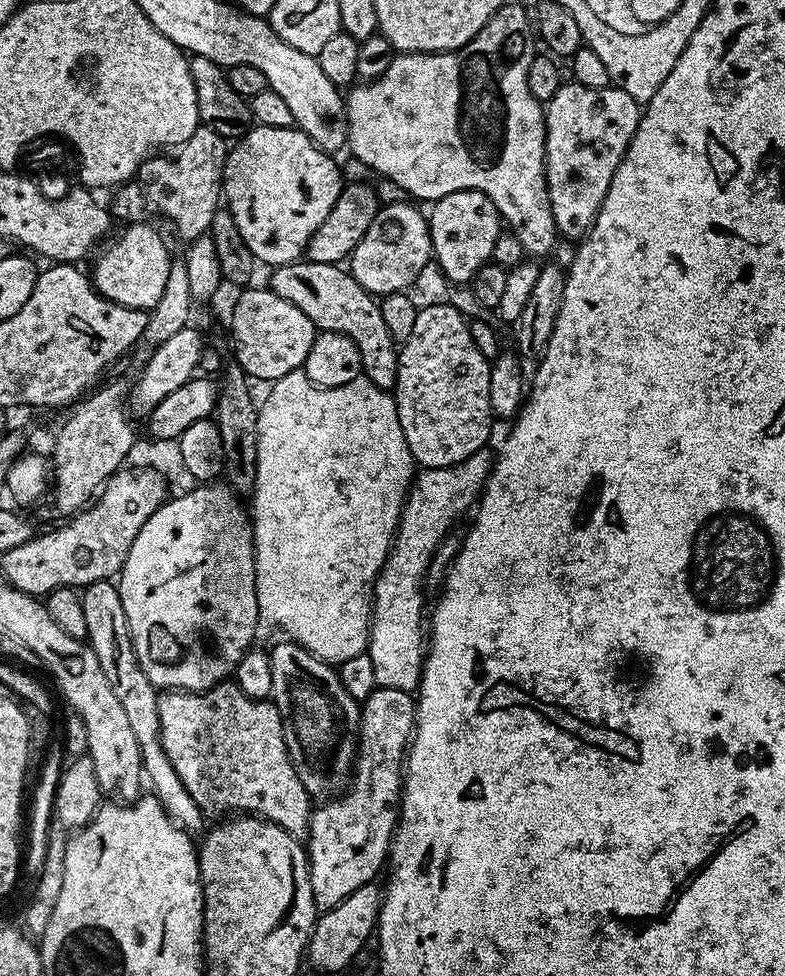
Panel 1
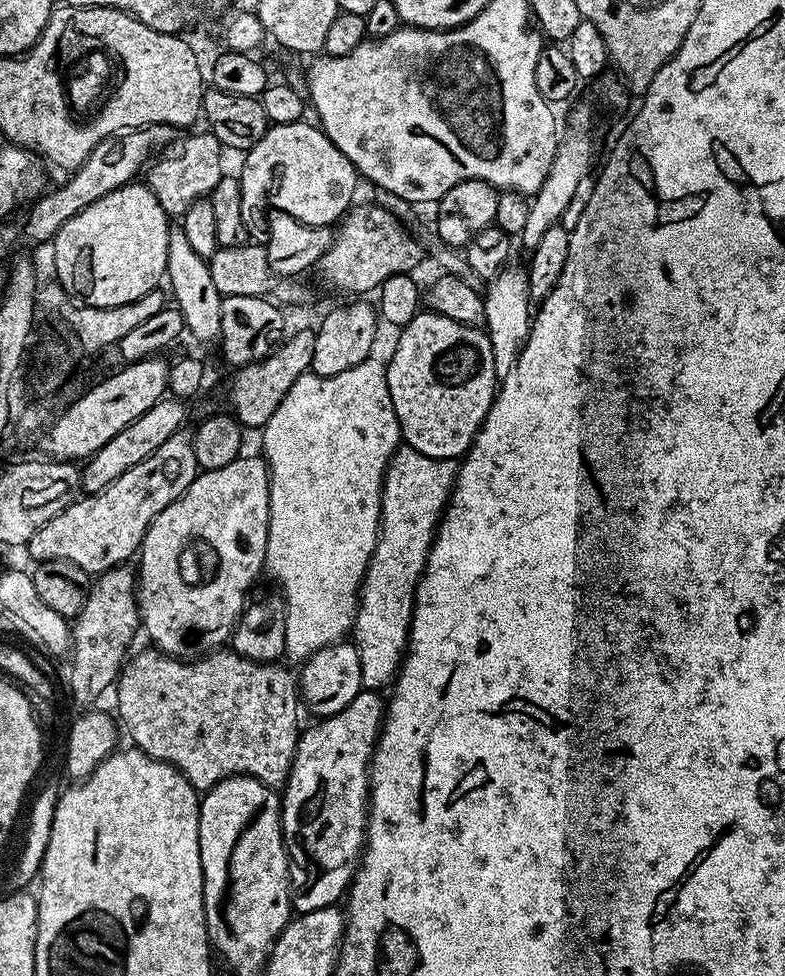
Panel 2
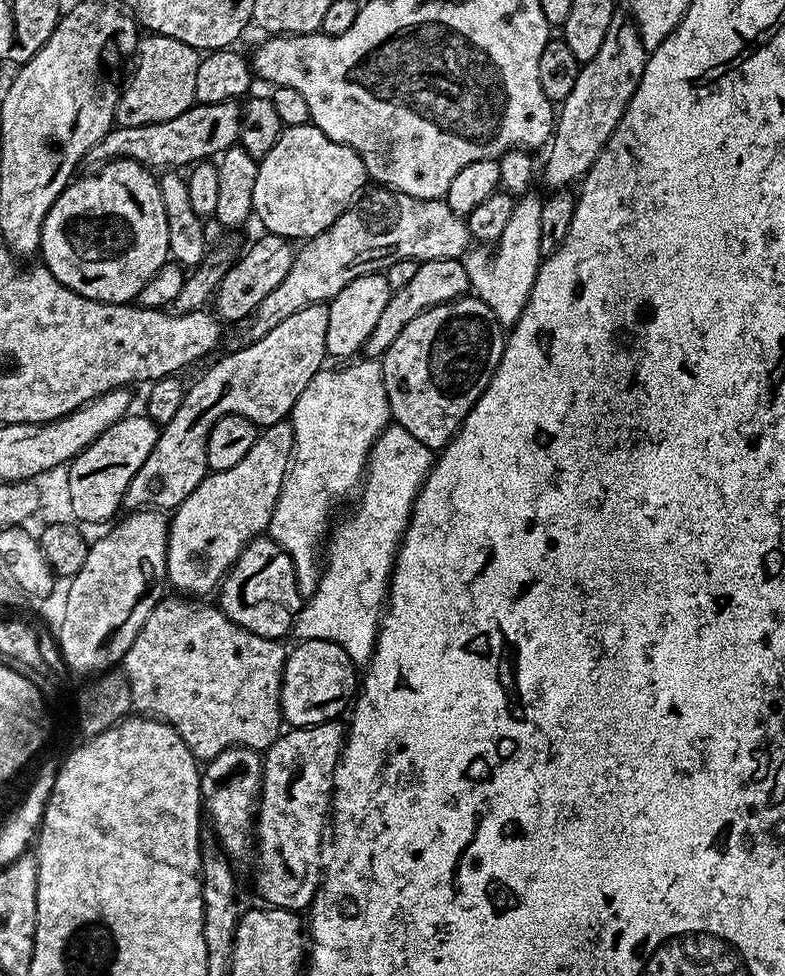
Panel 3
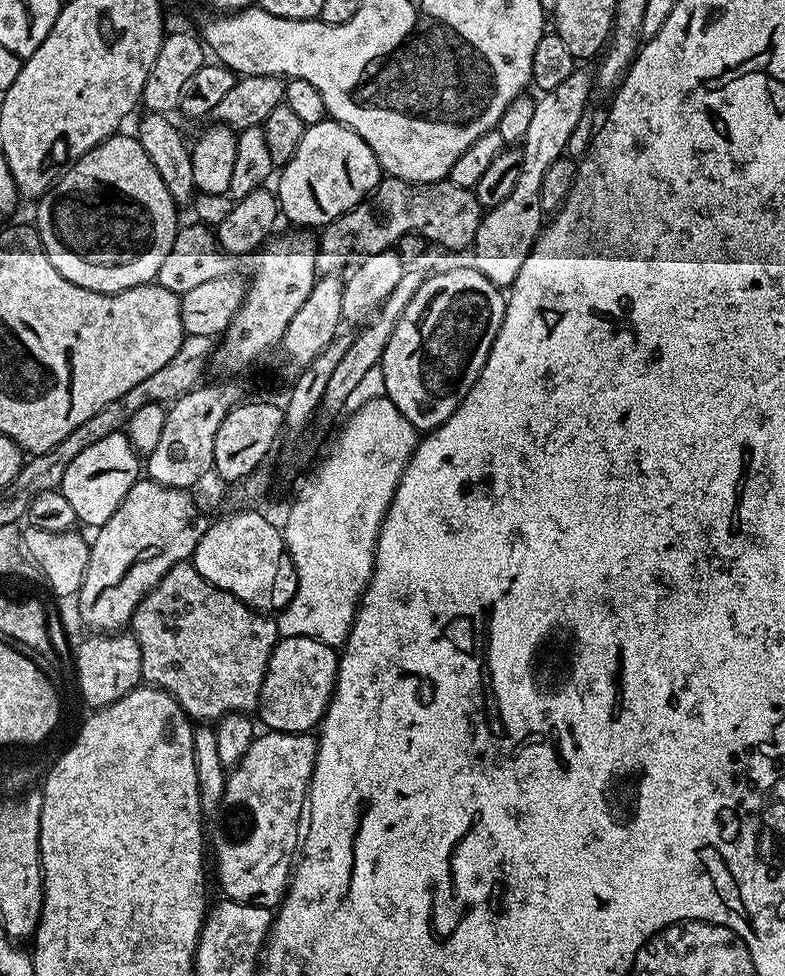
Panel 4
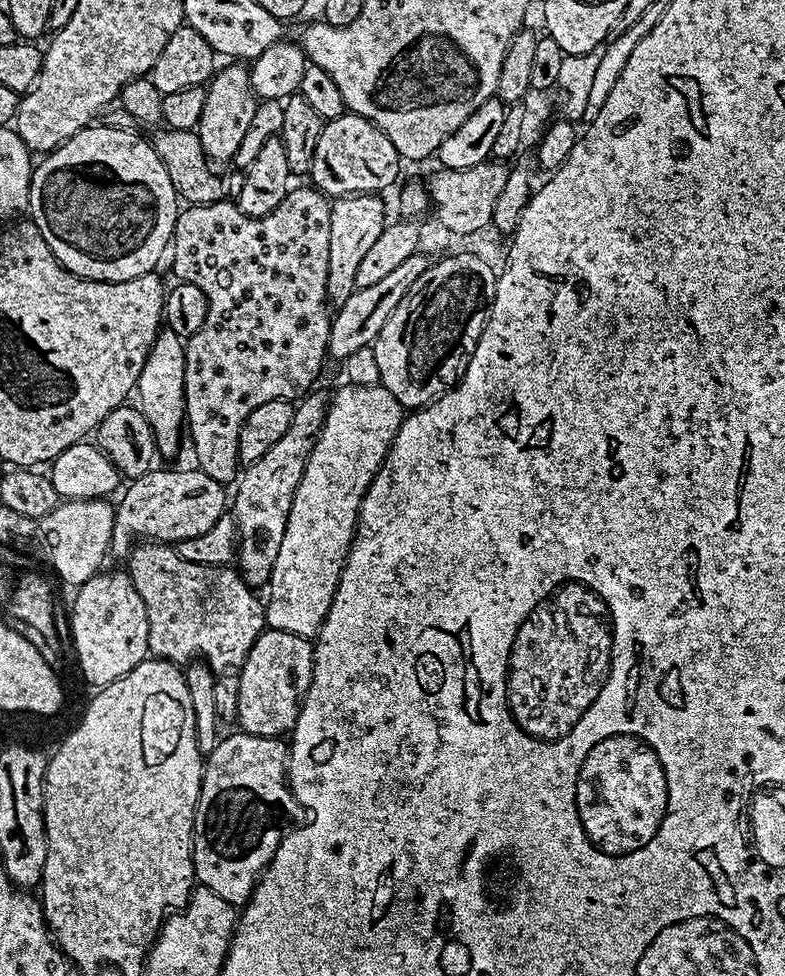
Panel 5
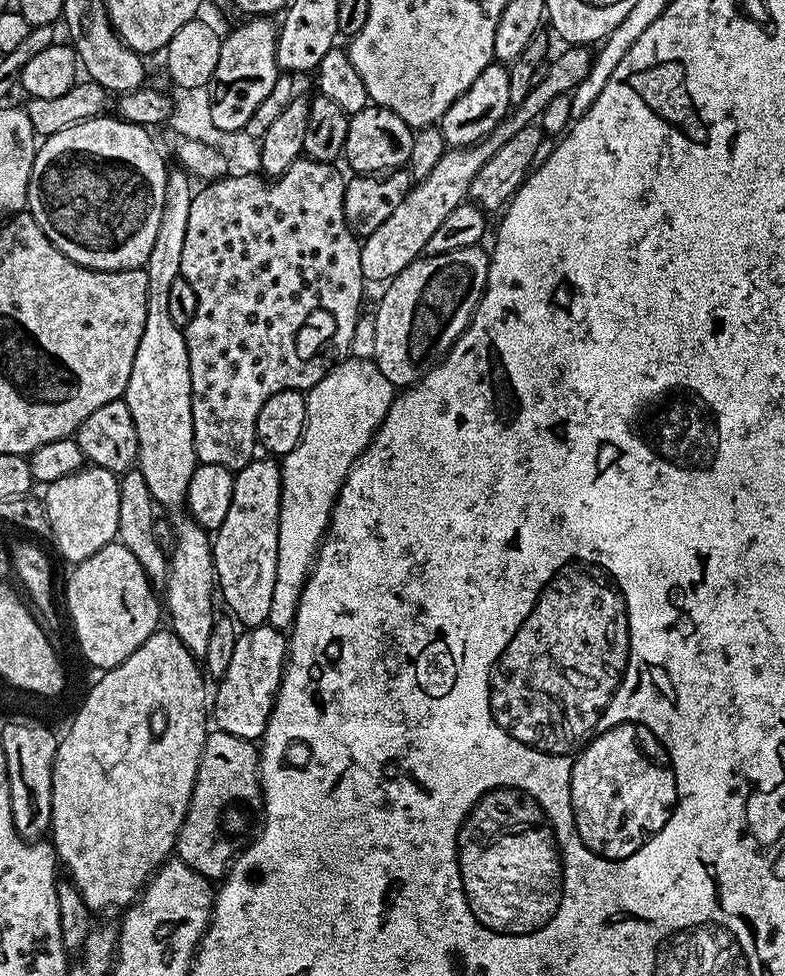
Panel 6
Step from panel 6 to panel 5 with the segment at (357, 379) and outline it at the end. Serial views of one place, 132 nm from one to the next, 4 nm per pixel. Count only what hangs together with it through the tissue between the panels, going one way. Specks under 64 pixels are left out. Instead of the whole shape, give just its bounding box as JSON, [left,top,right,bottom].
[264,382,406,638]

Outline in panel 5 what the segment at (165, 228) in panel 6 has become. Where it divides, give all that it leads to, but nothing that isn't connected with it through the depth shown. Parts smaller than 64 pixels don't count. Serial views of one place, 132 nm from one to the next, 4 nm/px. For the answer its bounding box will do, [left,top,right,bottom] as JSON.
[134,327,186,457]

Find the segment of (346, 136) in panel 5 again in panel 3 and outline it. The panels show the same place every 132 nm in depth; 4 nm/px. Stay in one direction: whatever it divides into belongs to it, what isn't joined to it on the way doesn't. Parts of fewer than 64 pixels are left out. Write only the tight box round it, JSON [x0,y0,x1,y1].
[252,122,366,242]

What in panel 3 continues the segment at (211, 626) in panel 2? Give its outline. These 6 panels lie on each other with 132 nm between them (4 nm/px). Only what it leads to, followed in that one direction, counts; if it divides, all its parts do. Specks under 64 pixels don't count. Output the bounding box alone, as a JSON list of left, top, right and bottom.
[166,423,293,598]

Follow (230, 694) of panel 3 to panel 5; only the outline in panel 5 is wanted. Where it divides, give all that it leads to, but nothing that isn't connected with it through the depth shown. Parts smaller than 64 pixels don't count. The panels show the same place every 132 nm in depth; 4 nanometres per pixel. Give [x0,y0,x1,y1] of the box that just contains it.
[126,542,266,674]

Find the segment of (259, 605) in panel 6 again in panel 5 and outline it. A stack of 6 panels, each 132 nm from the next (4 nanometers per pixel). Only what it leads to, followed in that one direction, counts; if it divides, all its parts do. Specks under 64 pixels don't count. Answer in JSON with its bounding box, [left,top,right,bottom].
[230,391,330,586]

